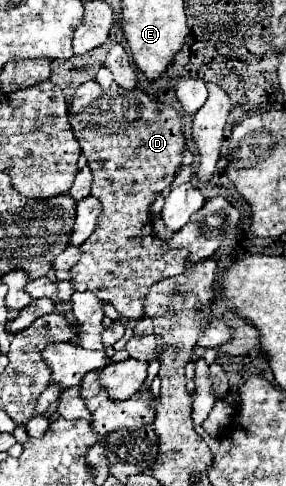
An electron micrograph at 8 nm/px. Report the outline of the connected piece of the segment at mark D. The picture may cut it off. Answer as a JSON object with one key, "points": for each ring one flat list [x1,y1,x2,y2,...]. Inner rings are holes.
{"points":[[86,81,76,87,76,93,70,103,68,121,82,147,82,155,88,159,88,167,94,177,92,195,102,203,98,227,94,229,90,239,80,245,82,257,70,269,74,289,92,291,100,299,100,303,112,303,120,315,128,319,140,319,144,313,142,303,150,287,156,281,180,275,186,269,188,251,170,249,168,241,162,241,152,235,152,223,148,223,150,205,174,181,176,167,180,165,182,153,186,149,186,139,182,133,182,115,172,105,158,103,140,89,128,91,122,87,112,87,110,91,104,91,96,81]]}

